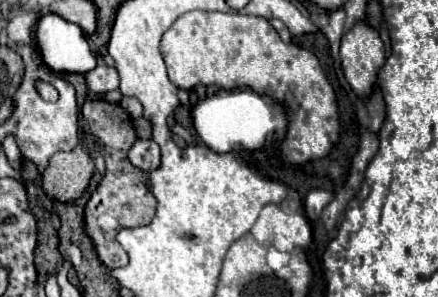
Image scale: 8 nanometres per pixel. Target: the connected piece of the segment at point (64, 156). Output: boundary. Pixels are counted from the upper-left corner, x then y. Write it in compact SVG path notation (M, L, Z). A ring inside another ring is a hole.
M76 145L72 151L60 151L60 153L50 157L48 169L42 173L42 187L44 187L44 191L46 191L46 195L50 199L74 201L74 199L78 199L86 191L92 175L94 175L94 161L92 161L92 157L84 151L84 145Z

